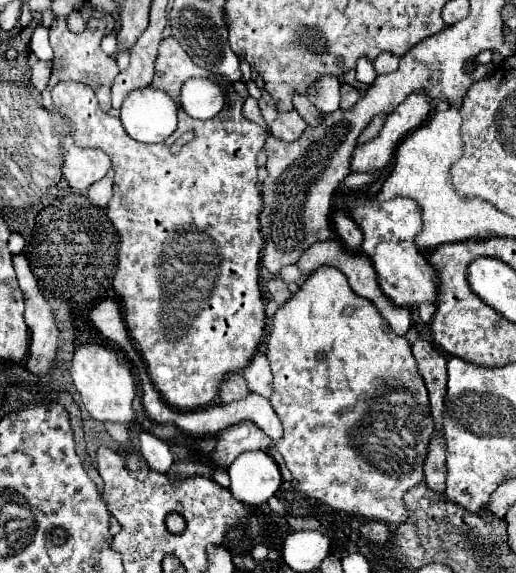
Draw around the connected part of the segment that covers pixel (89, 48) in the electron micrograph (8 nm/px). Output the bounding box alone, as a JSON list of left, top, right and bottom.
[42,16,120,108]

